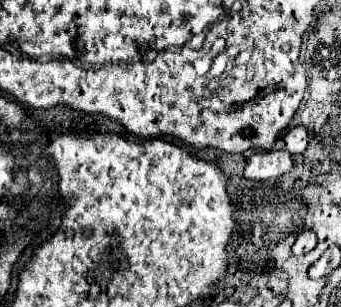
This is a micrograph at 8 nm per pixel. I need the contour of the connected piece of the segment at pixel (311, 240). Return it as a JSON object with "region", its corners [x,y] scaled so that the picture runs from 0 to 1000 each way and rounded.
{"region":[[[886,752],[856,805],[856,824],[862,831],[891,831],[903,818],[915,818],[927,805],[927,765],[915,752]]]}

